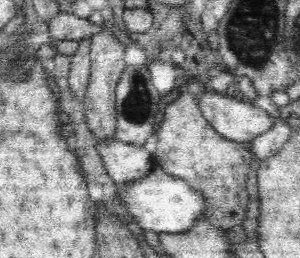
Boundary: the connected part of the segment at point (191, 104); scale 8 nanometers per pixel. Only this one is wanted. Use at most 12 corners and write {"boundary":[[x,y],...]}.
{"boundary":[[183,87],[163,105],[152,157],[205,195],[200,219],[246,217],[249,145],[223,138]]}

